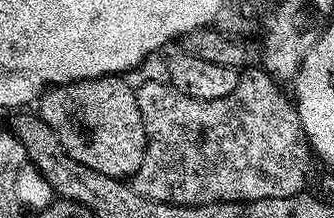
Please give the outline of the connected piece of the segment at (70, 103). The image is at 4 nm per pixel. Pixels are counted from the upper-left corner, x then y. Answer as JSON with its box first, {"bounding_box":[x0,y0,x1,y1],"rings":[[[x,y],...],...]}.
{"bounding_box":[39,76,145,179],"rings":[[[121,76],[107,78],[88,78],[82,82],[72,82],[66,86],[50,89],[39,99],[39,117],[59,136],[63,148],[79,164],[87,164],[87,168],[95,168],[95,172],[103,172],[103,176],[132,179],[145,159],[145,125],[139,112],[137,92],[128,81]]]}

